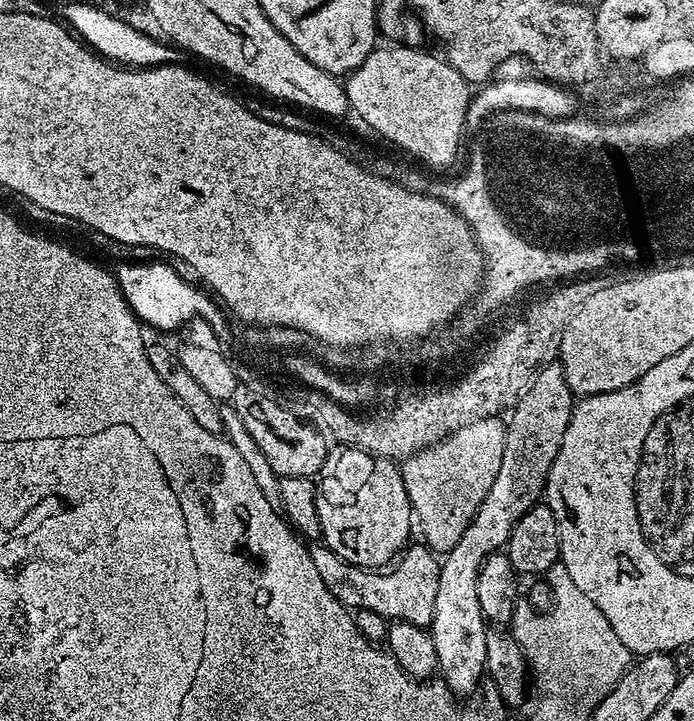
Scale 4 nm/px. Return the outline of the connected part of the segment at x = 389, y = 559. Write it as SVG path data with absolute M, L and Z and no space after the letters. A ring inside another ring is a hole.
M350 447L339 449L340 457L336 461L328 458L318 472L316 484L316 523L319 535L324 535L322 544L328 547L346 563L359 568L380 570L391 565L400 556L409 543L412 528L414 532L414 513L409 492L404 485L401 469L391 459L372 455L366 450Z

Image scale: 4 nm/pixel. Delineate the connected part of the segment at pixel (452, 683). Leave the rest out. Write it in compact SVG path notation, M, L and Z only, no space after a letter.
M464 532L456 545L448 549L440 560L438 594L435 595L430 625L439 675L444 675L443 683L451 688L457 697L467 697L475 693L486 672L486 634L489 625L482 614L482 606L478 606L478 574L484 559L502 548L498 542L477 532Z

